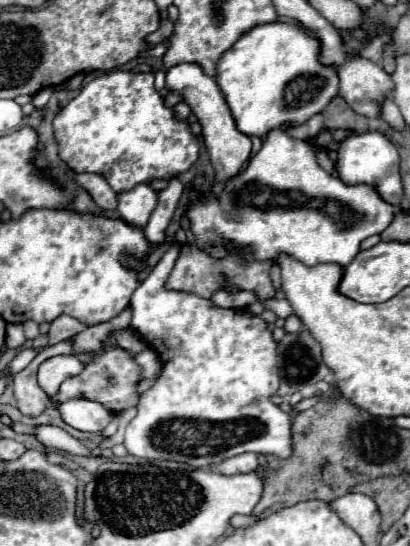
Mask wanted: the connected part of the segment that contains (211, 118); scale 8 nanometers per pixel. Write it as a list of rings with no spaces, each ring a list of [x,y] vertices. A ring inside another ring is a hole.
[[[178,64],[170,70],[166,70],[166,88],[172,90],[174,94],[180,94],[184,102],[192,108],[196,114],[200,126],[202,126],[202,138],[210,156],[210,162],[216,170],[216,184],[212,188],[214,194],[218,194],[224,188],[224,182],[232,176],[236,176],[242,168],[242,164],[250,156],[250,138],[244,136],[242,132],[236,130],[234,118],[230,114],[230,108],[212,76],[206,76],[198,64]]]

